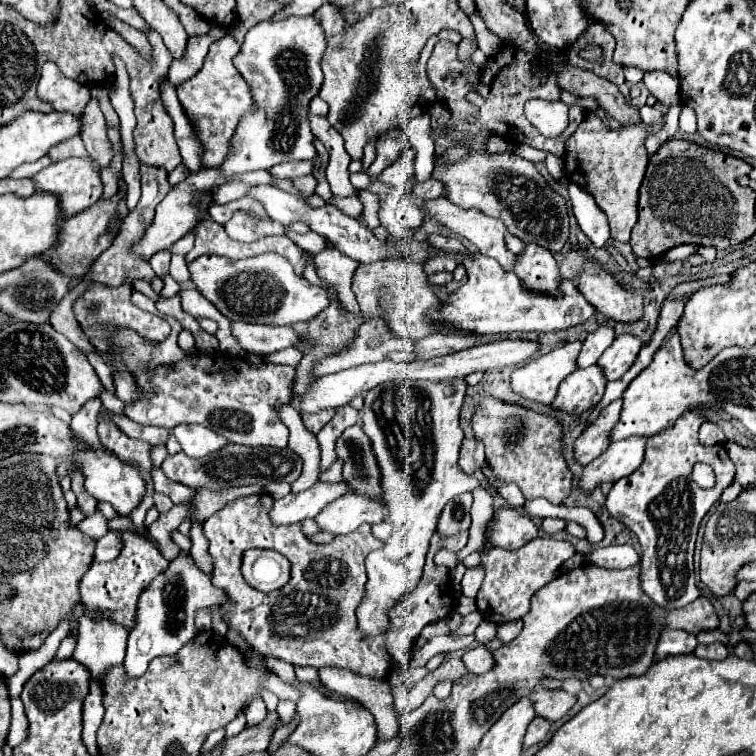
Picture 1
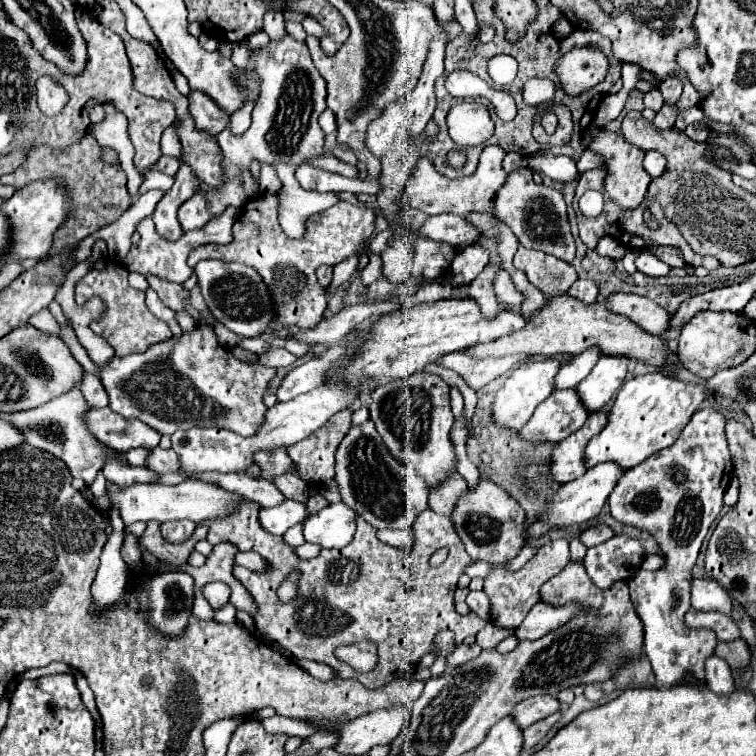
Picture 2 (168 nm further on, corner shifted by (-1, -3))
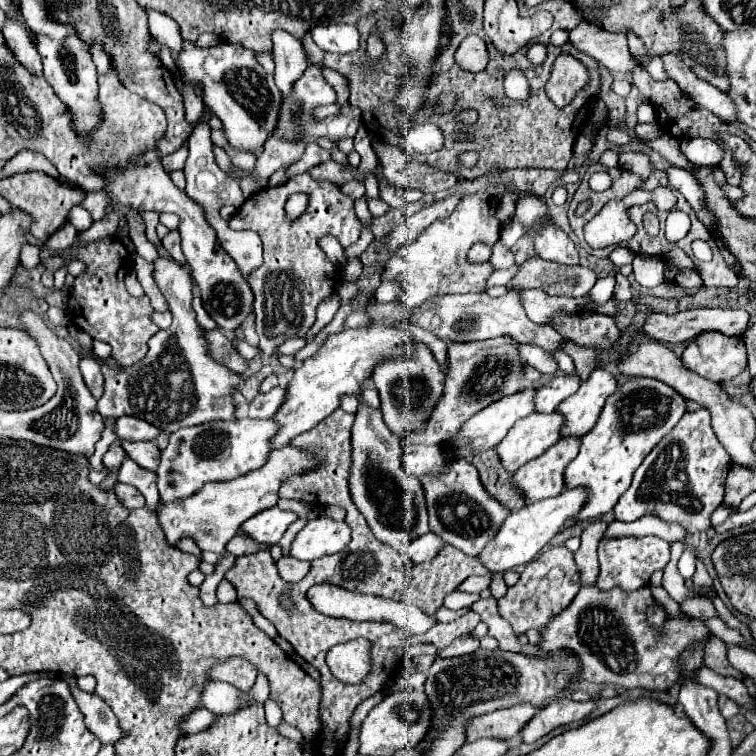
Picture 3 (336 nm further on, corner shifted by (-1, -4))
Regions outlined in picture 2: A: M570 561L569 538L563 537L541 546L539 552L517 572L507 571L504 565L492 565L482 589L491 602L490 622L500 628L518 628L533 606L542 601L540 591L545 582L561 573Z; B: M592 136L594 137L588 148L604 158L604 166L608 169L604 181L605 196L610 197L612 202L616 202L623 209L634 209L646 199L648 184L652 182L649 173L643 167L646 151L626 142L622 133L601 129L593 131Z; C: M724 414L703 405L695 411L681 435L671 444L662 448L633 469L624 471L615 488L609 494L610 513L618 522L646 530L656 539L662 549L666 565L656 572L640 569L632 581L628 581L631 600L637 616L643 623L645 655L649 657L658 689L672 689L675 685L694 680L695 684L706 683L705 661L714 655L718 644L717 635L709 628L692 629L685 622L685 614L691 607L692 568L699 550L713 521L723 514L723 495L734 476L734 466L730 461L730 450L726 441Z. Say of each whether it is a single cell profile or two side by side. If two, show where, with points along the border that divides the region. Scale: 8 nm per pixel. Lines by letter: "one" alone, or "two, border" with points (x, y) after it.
A: one
B: one
C: one

